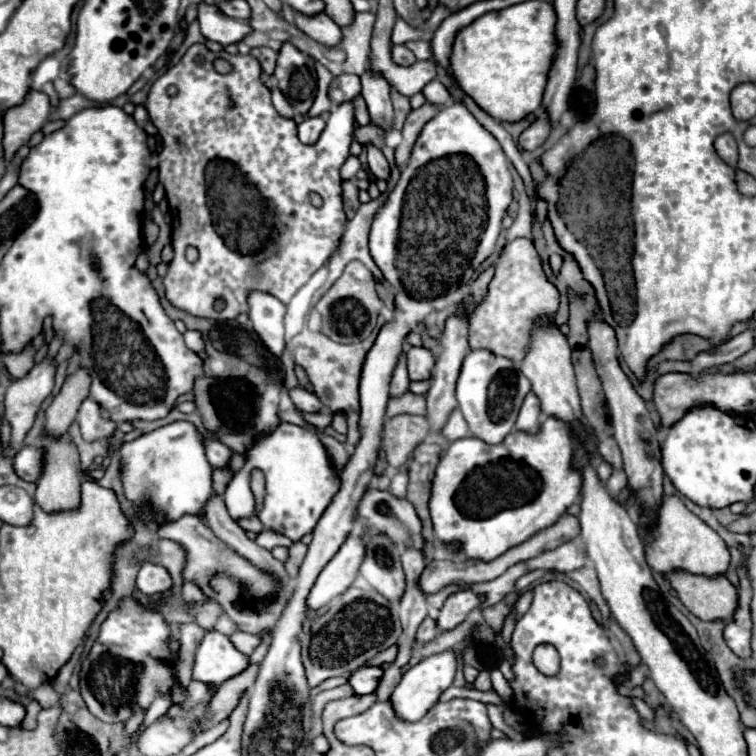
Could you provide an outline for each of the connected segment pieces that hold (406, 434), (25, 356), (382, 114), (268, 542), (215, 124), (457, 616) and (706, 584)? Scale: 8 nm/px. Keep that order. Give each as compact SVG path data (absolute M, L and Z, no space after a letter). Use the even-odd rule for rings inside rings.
M401 414L385 420L383 430L383 450L387 454L387 464L391 468L403 468L413 450L429 436L429 422L423 416Z
M27 346L23 352L19 354L5 354L3 356L3 362L5 362L5 368L9 370L11 378L13 380L19 380L19 378L25 378L27 372L33 368L33 348Z
M367 68L367 72L361 76L361 82L363 82L361 96L367 102L371 122L375 122L375 124L383 126L385 130L389 130L391 122L393 122L389 82L379 72L373 72L371 68Z
M263 530L263 532L257 536L257 544L263 546L263 548L267 548L267 550L271 550L271 548L275 548L275 546L291 546L293 540L287 538L287 536L283 536L283 534L277 534L277 532L273 532L273 530Z
M193 44L185 52L185 56L151 86L149 102L145 104L145 108L149 110L149 116L163 138L163 150L159 154L157 170L159 182L165 188L169 208L173 212L171 244L175 248L175 256L165 276L165 294L175 308L191 312L193 316L211 320L231 320L237 318L241 312L249 310L247 298L253 290L267 292L287 304L295 296L295 292L331 256L333 244L341 238L347 222L341 204L339 168L351 154L349 148L355 130L355 106L353 102L339 104L337 110L329 114L327 126L319 142L313 146L303 146L297 138L297 124L275 112L271 104L271 92L259 80L259 62L249 54L231 56L223 52L223 58L231 64L231 72L219 74L213 68L215 58L219 58L219 54L207 50L205 44ZM169 86L177 86L175 96L167 94ZM229 100L235 102L233 108L229 106ZM223 154L235 154L235 164L223 158ZM239 168L245 168L247 176L239 172ZM311 192L317 192L323 198L321 208L315 208L311 204ZM265 202L273 214L269 228ZM187 246L195 246L199 250L199 260L195 264L185 260ZM251 270L257 270L259 278L253 278Z
M459 590L455 594L451 594L441 612L439 612L439 618L437 618L437 626L443 628L443 630L451 630L455 628L457 624L461 624L465 620L465 616L477 608L481 604L479 596L473 592L473 590Z
M671 572L665 574L665 578L677 590L679 600L697 618L723 622L733 620L733 614L739 608L739 594L725 576L707 578L689 572Z

